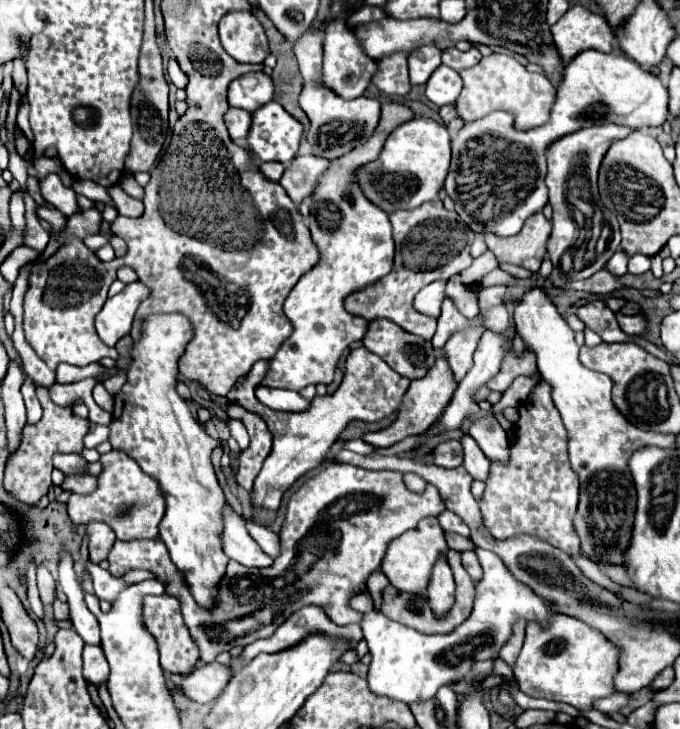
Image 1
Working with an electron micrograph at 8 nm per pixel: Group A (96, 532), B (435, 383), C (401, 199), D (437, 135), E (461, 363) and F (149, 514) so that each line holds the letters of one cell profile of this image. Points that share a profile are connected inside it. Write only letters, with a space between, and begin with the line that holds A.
A
B
C D
E
F

